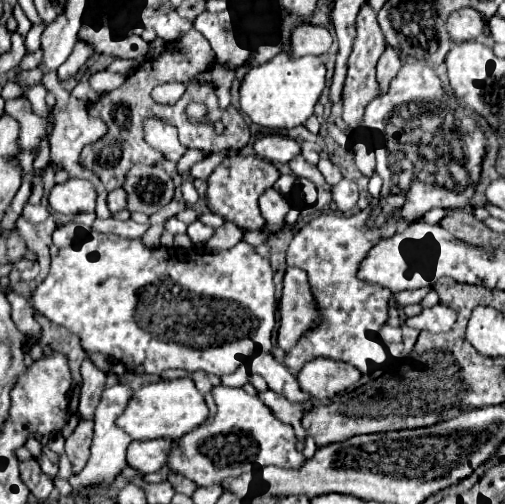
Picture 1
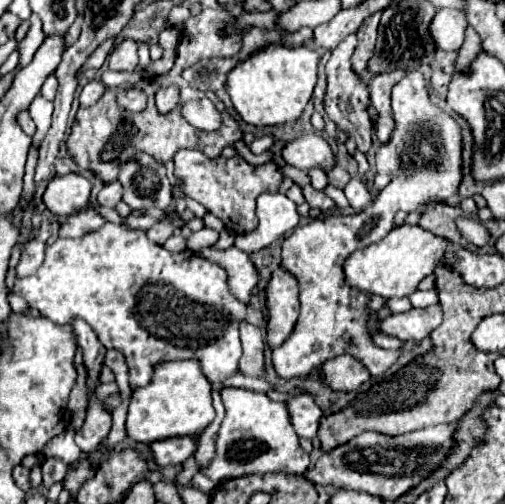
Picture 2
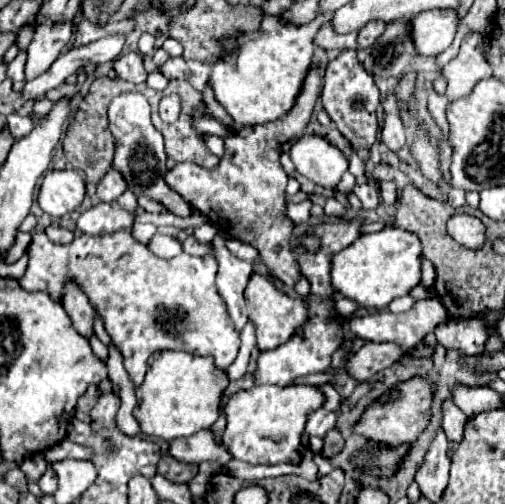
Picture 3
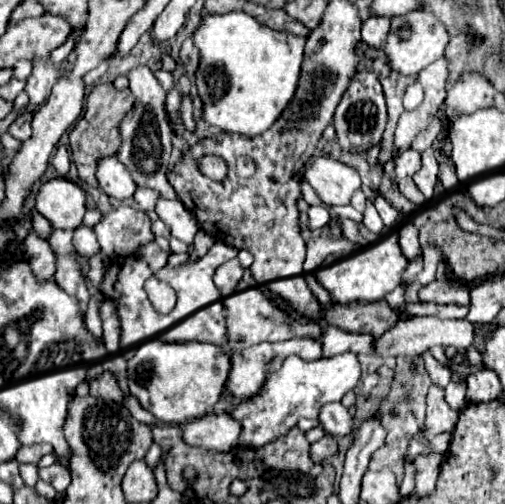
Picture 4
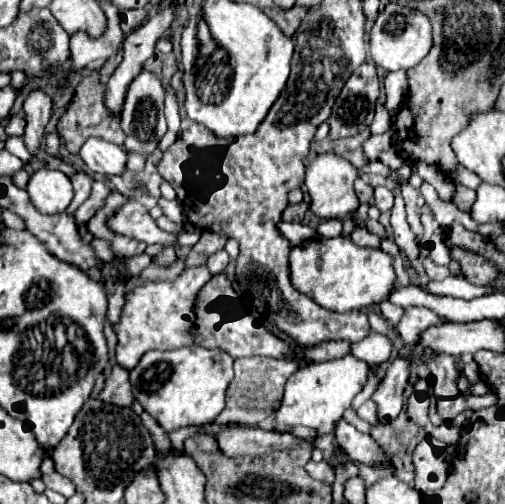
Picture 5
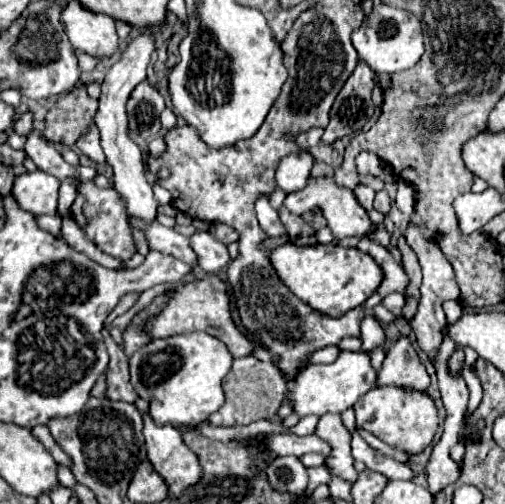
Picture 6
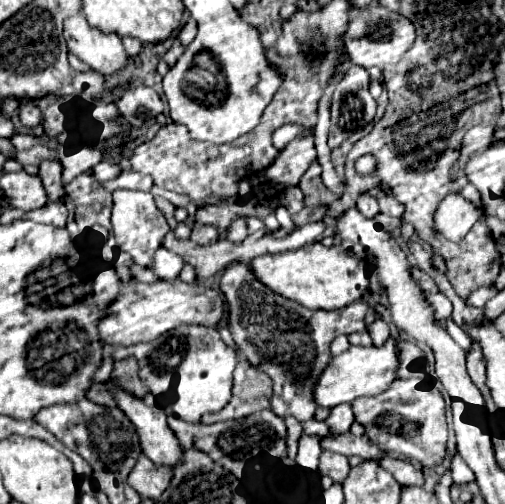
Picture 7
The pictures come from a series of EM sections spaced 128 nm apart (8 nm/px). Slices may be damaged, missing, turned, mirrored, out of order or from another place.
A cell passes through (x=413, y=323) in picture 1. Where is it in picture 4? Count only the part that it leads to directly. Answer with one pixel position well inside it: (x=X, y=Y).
(x=259, y=215)

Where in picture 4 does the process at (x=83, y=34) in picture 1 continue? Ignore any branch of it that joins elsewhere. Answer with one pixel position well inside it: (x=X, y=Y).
(x=146, y=137)

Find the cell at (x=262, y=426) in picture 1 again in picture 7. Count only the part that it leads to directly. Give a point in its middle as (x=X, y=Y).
(x=364, y=371)

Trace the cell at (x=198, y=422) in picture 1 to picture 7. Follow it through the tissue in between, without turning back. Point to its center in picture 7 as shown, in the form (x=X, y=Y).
(x=190, y=370)

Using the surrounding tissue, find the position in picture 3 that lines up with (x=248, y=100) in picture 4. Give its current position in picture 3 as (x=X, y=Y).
(x=245, y=93)

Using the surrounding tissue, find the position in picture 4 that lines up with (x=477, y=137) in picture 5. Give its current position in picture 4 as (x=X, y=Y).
(x=484, y=152)

